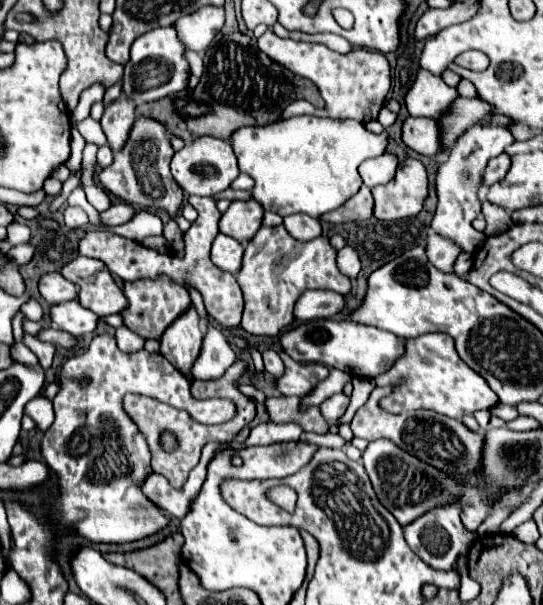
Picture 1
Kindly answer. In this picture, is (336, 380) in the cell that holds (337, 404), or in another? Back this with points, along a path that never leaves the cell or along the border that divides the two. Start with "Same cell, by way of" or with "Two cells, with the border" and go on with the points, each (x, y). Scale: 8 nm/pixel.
Two cells, with the border (319, 406), (329, 396), (332, 396), (333, 394), (343, 391)

